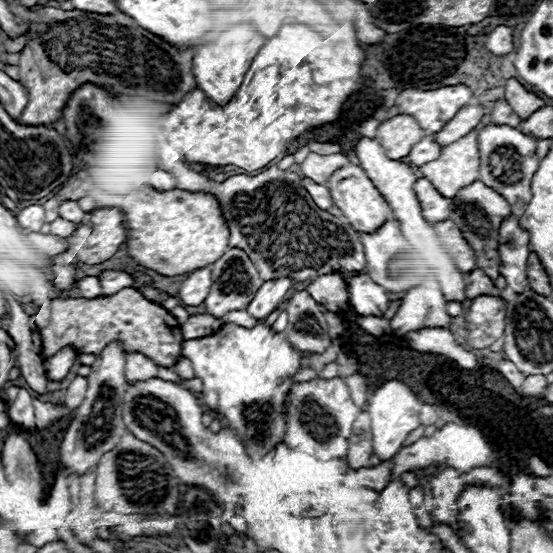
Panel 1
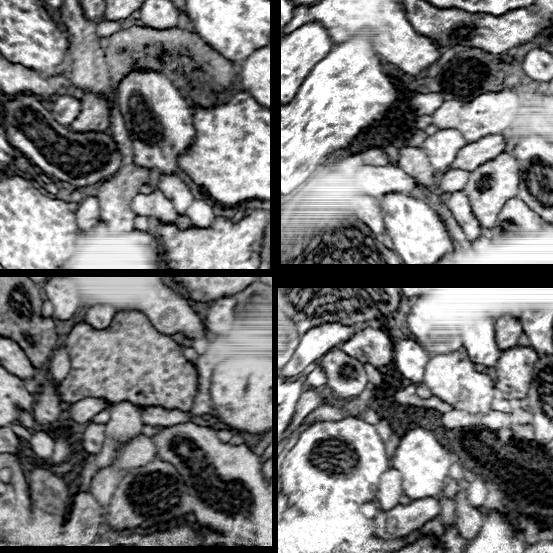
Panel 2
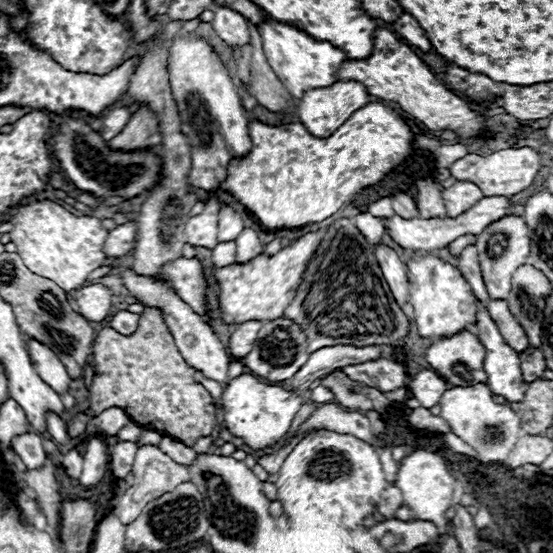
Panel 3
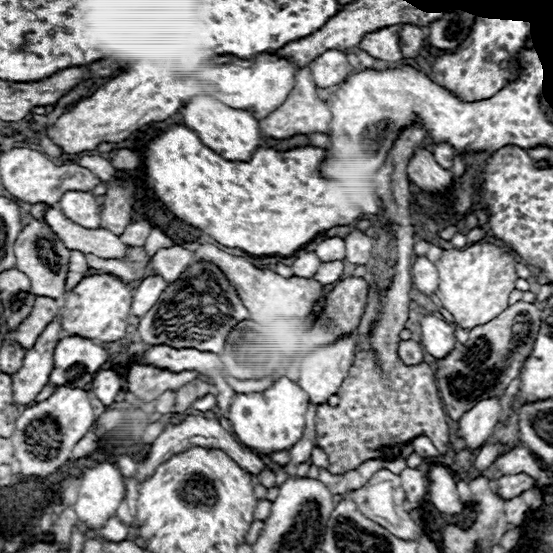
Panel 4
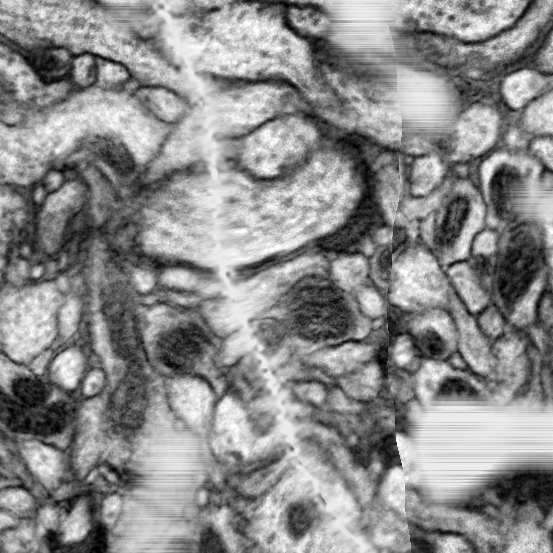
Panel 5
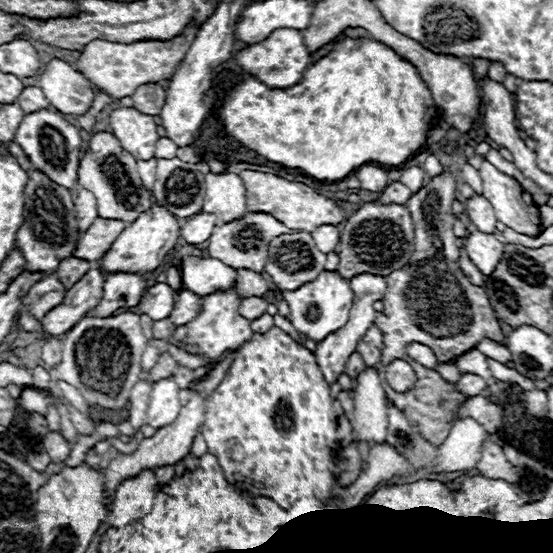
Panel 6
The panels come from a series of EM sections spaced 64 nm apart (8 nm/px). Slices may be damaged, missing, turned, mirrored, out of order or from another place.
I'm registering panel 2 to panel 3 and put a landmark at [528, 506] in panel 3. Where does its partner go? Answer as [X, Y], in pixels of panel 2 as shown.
[521, 474]

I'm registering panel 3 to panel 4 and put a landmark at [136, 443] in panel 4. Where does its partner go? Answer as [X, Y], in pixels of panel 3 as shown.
[391, 433]

